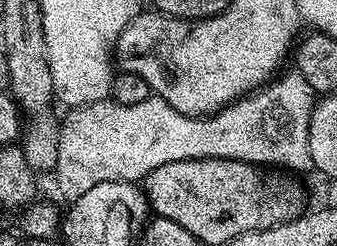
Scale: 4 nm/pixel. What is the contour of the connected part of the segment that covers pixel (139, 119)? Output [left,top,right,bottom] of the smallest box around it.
[55,69,315,201]

